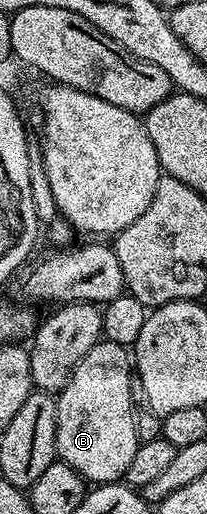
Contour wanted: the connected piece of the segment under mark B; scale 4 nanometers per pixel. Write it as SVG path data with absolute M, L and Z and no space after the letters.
M101 340L86 352L86 356L82 356L70 380L59 391L56 398L56 457L74 468L74 472L84 477L85 483L116 484L123 479L126 468L130 468L130 460L134 460L138 445L132 390L134 394L134 362L129 351L113 342Z

